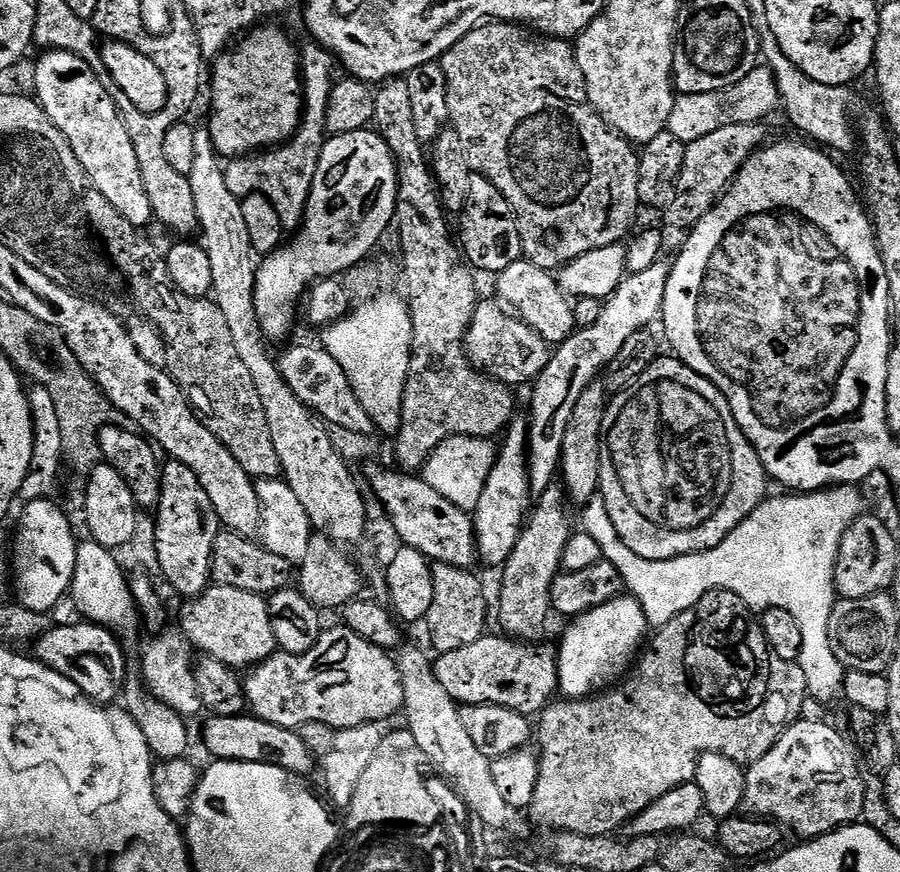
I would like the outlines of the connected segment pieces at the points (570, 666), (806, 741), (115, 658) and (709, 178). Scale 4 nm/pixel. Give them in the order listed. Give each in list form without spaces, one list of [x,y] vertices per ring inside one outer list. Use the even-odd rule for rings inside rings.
[[[621,594],[615,600],[575,617],[569,624],[572,625],[565,630],[564,637],[560,640],[560,648],[558,647],[556,682],[559,695],[570,700],[583,700],[613,687],[629,671],[638,649],[645,643],[650,632],[646,614],[640,603],[636,601],[636,597],[631,594]]]
[[[801,718],[790,725],[775,746],[747,769],[743,811],[750,816],[776,821],[791,835],[793,832],[800,836],[796,838],[801,841],[815,840],[837,828],[857,823],[862,814],[864,778],[857,753],[841,732],[824,720]]]
[[[79,623],[49,627],[31,645],[31,655],[50,670],[62,674],[62,678],[74,682],[80,693],[95,704],[111,705],[115,701],[112,699],[123,693],[124,681],[130,675],[128,660],[124,657],[125,645],[110,629],[100,624]]]
[[[763,123],[727,124],[714,134],[708,134],[706,138],[687,145],[684,149],[686,162],[682,166],[676,197],[671,207],[662,214],[665,222],[674,228],[684,228],[683,230],[698,223],[732,187],[732,181],[744,169],[744,163],[765,143],[764,127]]]

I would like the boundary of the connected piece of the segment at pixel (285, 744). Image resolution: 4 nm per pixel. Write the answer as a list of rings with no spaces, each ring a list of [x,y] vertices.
[[[213,716],[207,717],[204,724],[204,748],[212,755],[213,761],[229,760],[230,762],[254,762],[278,766],[296,776],[311,777],[314,757],[302,742],[299,731],[282,726],[274,726],[274,722],[259,720],[257,716]]]

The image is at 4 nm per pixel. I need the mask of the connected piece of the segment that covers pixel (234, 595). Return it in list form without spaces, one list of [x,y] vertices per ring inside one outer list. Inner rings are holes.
[[[216,584],[205,588],[201,596],[189,599],[180,616],[180,628],[184,636],[199,651],[206,656],[212,656],[218,662],[222,662],[233,670],[251,670],[263,660],[269,660],[278,651],[278,645],[274,638],[274,626],[270,622],[267,599],[258,594],[250,594],[250,590],[234,590],[234,586],[222,586]]]

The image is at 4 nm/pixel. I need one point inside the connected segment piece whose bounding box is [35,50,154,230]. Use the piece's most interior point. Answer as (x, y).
(72, 98)

